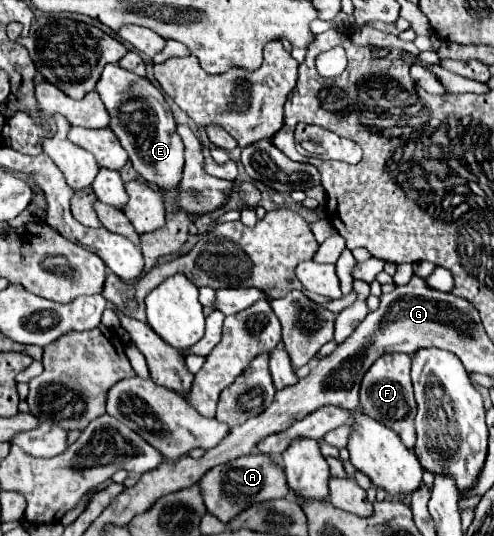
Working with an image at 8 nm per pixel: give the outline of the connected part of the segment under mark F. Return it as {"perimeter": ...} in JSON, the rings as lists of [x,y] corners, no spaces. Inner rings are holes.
{"perimeter":[[[386,353],[380,359],[376,359],[376,363],[368,369],[366,377],[362,379],[360,403],[370,417],[374,417],[376,421],[394,429],[402,437],[402,443],[408,449],[414,449],[414,443],[416,443],[416,429],[414,429],[416,401],[414,401],[414,389],[412,389],[412,381],[410,381],[410,355]]]}

